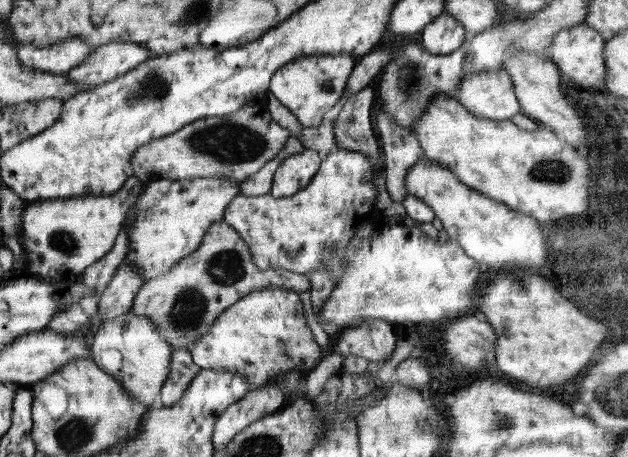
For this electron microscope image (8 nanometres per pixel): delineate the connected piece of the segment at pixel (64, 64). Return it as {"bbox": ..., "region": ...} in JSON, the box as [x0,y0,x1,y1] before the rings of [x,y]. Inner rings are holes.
{"bbox":[16,36,92,75],"region":[[[75,36],[43,48],[25,45],[16,48],[17,60],[27,68],[63,75],[91,53],[92,47]]]}

